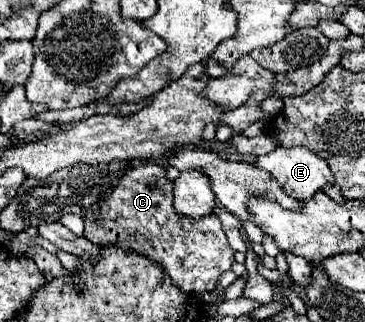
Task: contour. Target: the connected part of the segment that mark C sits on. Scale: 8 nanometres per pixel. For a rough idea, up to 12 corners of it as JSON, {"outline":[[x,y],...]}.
{"outline":[[156,164],[84,212],[96,246],[134,248],[186,294],[234,264],[218,216],[172,206]]}

